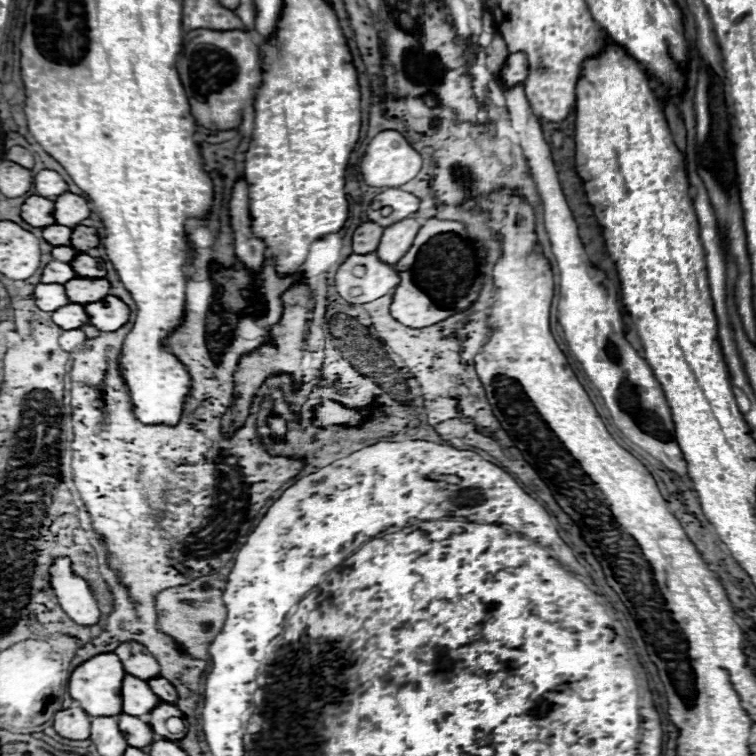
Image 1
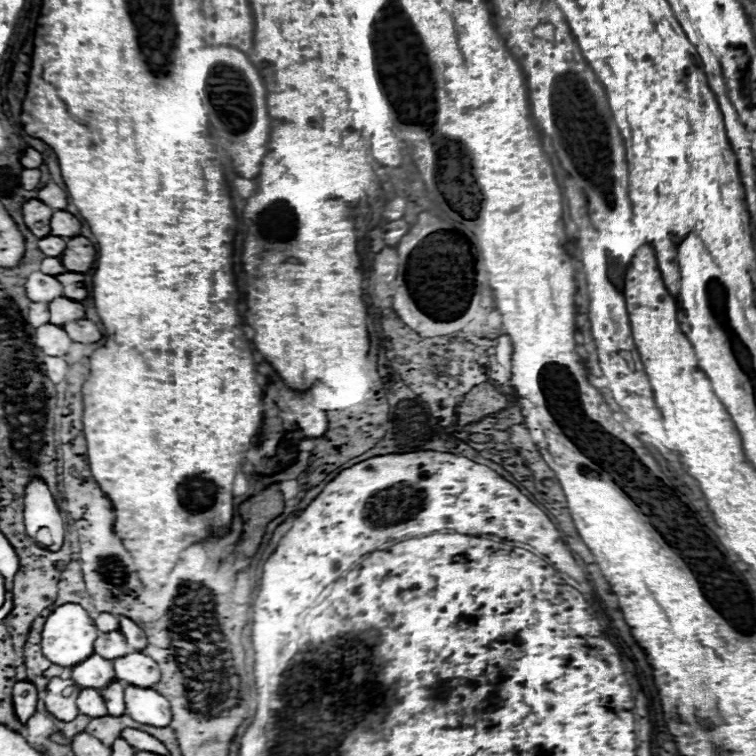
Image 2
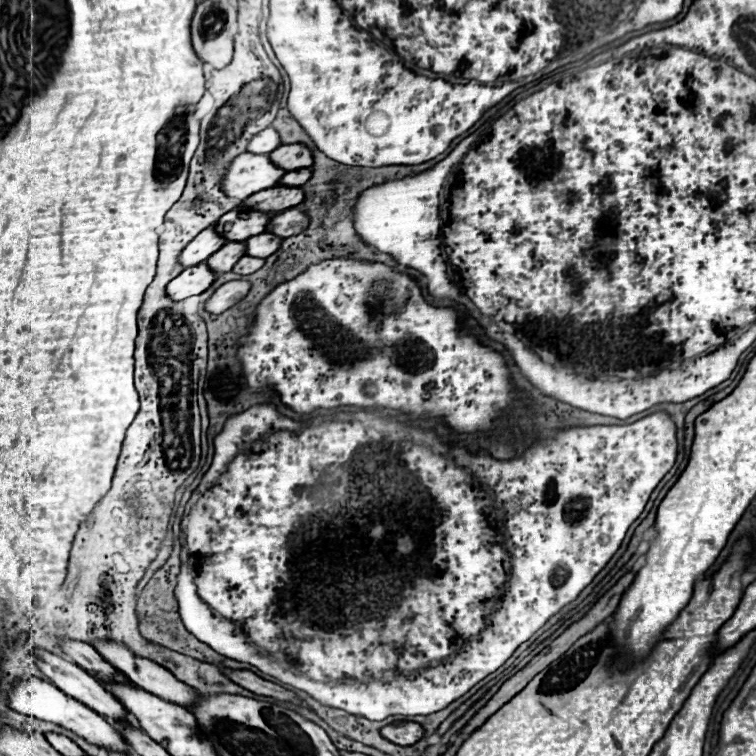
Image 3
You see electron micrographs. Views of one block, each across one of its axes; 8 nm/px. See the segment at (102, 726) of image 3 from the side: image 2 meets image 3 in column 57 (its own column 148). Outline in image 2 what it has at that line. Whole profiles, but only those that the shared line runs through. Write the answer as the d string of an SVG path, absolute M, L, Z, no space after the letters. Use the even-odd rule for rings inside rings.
M132 684L124 688L126 714L136 722L150 726L168 726L172 720L170 704L154 688L134 688Z

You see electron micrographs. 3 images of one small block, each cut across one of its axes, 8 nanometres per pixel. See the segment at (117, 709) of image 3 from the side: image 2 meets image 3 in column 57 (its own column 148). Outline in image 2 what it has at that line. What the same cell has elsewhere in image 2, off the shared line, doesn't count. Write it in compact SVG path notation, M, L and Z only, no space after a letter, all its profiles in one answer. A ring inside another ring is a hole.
M128 652L126 656L120 656L114 664L114 674L118 680L134 686L144 686L150 688L160 680L160 668L158 664L146 656L144 652Z

